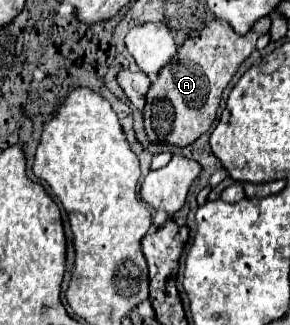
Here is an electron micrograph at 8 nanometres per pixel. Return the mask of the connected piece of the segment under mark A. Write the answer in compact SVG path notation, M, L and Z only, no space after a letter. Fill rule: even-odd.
M263 16L245 36L241 36L227 22L215 20L205 26L197 38L187 38L185 44L177 50L179 54L175 54L173 62L161 70L157 82L153 82L149 88L147 104L143 110L149 140L187 146L195 142L203 132L207 132L217 116L223 88L237 72L237 66L255 50L257 38L263 32L269 32L269 26L269 16Z

